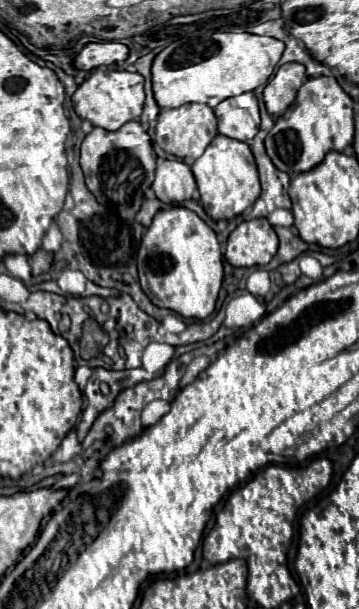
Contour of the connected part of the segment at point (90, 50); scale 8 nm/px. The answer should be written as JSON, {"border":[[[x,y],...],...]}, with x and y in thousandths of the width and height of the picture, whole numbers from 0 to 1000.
{"border":[[[287,67],[287,71],[242,71],[203,97],[209,113],[253,117],[281,107],[315,107],[348,100],[359,80],[326,67]]]}

